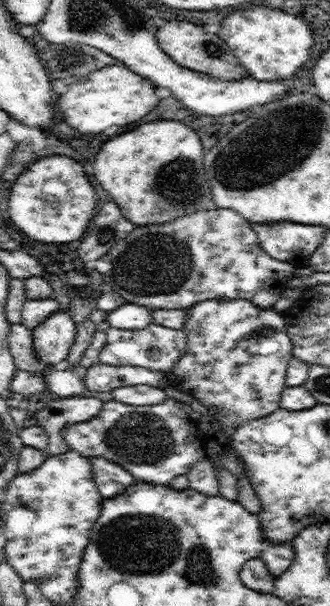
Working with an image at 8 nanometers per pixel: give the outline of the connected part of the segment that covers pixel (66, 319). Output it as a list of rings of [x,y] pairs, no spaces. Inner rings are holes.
[[[57,311],[33,330],[34,351],[44,364],[56,365],[67,359],[76,338],[76,323],[70,315]]]

